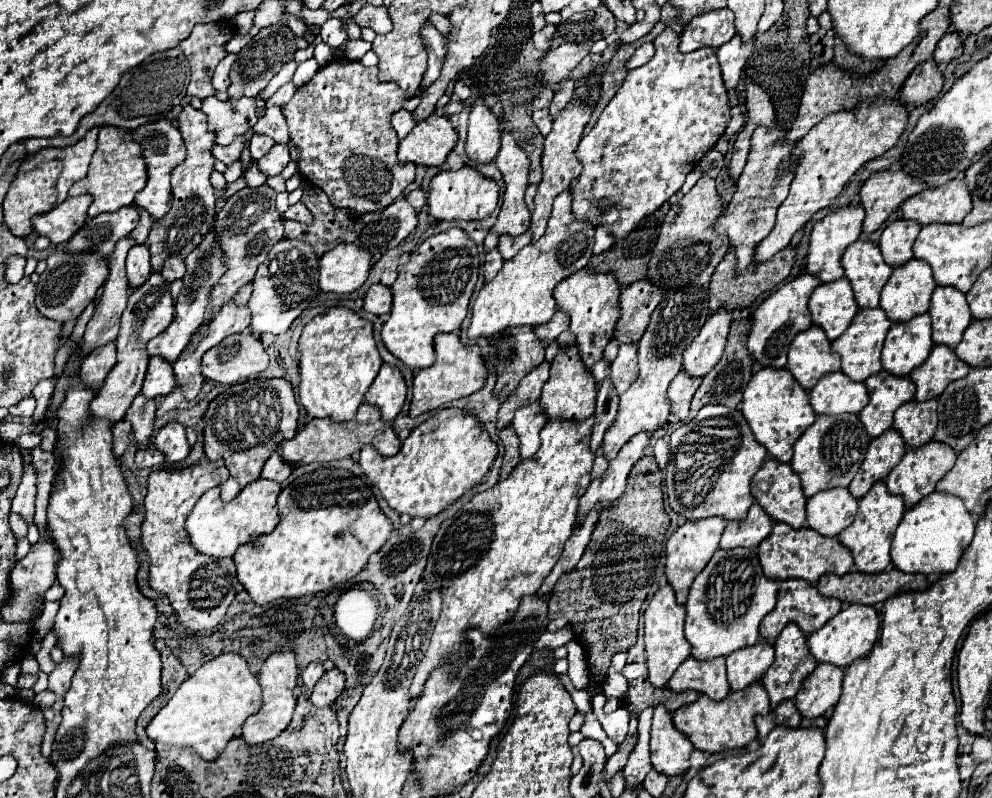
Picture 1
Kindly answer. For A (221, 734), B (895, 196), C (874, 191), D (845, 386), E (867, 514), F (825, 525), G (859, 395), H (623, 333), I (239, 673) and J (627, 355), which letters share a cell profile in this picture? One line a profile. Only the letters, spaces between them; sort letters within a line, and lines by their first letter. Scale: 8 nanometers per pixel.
A I
B C
D G
E
F
H
J

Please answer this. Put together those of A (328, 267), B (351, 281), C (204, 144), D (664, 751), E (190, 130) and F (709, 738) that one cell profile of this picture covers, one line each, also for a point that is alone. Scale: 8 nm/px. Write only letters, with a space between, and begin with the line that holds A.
A B
C E
D
F

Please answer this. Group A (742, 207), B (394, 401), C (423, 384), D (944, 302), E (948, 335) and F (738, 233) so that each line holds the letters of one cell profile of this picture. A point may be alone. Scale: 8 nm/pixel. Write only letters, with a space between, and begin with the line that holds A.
A F
B
C
D E

